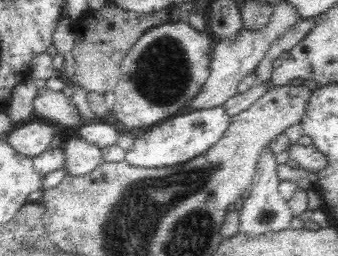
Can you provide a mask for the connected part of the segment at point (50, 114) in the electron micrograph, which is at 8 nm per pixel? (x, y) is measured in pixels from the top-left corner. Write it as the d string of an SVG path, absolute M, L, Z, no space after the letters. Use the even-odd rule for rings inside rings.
M48 87L39 90L38 96L33 98L33 110L56 127L78 128L83 124L83 117L77 106L71 103L71 98Z

